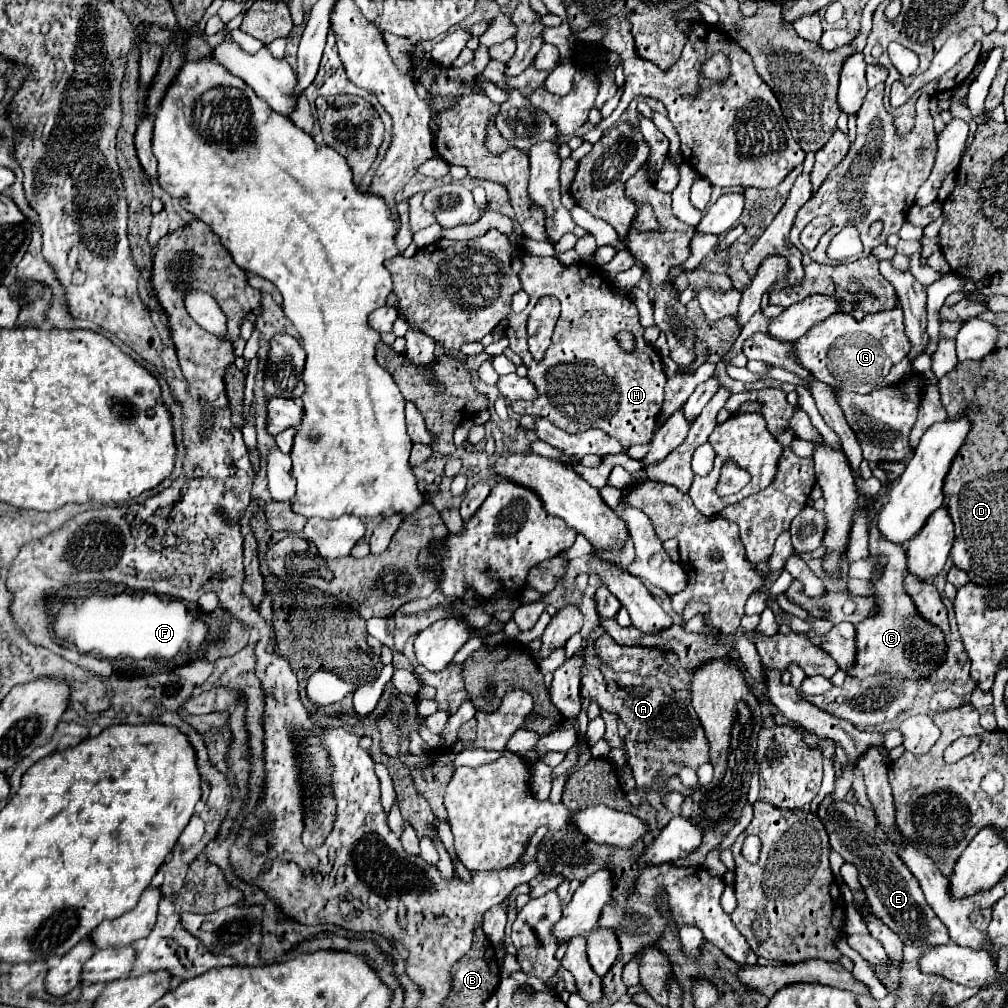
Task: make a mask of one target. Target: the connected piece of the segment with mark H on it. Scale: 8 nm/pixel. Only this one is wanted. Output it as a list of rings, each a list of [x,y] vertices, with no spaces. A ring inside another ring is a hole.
[[[532,254],[522,256],[520,284],[522,284],[522,290],[529,296],[529,303],[526,310],[510,316],[506,334],[510,338],[510,350],[514,350],[522,358],[524,366],[528,368],[526,378],[530,382],[534,382],[538,396],[536,396],[536,400],[528,400],[528,402],[514,400],[510,404],[512,412],[518,414],[518,416],[524,416],[524,414],[542,416],[542,418],[550,420],[554,426],[558,426],[560,430],[564,430],[568,434],[576,434],[576,396],[604,396],[604,400],[600,398],[594,404],[590,404],[590,408],[594,410],[592,426],[602,428],[608,436],[616,438],[618,442],[622,442],[628,448],[634,446],[634,444],[650,442],[654,426],[656,426],[656,416],[660,416],[660,410],[662,410],[666,374],[664,374],[662,358],[660,358],[658,350],[644,342],[644,336],[642,336],[644,328],[640,326],[638,310],[636,310],[634,302],[612,294],[608,282],[598,272],[590,270],[584,264],[564,266],[556,258],[542,258],[542,256],[532,256]],[[543,296],[558,298],[560,304],[562,304],[562,310],[560,310],[560,318],[554,326],[552,344],[546,352],[546,358],[542,362],[536,362],[528,352],[526,320],[528,320],[528,314],[532,312],[534,304]],[[620,330],[630,330],[636,336],[636,350],[632,354],[624,354],[620,350],[620,346],[616,342],[616,332],[620,332]]]

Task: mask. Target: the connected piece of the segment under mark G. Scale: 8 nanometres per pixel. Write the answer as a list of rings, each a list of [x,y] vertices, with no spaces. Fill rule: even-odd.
[[[894,308],[880,314],[868,314],[862,320],[836,312],[812,326],[802,338],[794,340],[792,348],[796,364],[806,368],[816,380],[838,386],[844,392],[868,394],[888,376],[890,368],[908,354],[910,344],[904,336],[902,312],[900,308]]]

